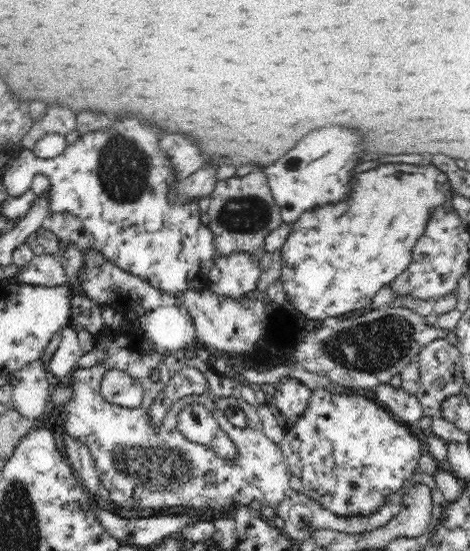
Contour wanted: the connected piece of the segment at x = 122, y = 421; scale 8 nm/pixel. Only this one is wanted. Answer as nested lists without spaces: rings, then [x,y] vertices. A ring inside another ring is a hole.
[[[119,330],[113,332],[103,332],[101,335],[104,343],[106,344],[106,349],[108,350],[109,357],[106,359],[104,365],[96,365],[90,368],[80,368],[78,367],[73,371],[68,383],[73,387],[73,396],[70,401],[67,401],[61,409],[61,417],[64,422],[63,429],[68,435],[71,435],[74,439],[78,441],[83,441],[89,448],[94,458],[96,469],[102,482],[109,493],[110,502],[112,502],[112,510],[120,509],[160,509],[160,507],[226,507],[233,504],[242,504],[248,506],[252,501],[259,501],[262,505],[266,507],[272,507],[277,515],[280,515],[284,521],[288,520],[290,517],[290,509],[296,505],[302,505],[309,507],[312,511],[312,523],[313,529],[319,530],[321,528],[330,528],[345,534],[356,535],[363,534],[366,532],[374,531],[383,525],[386,525],[393,517],[399,515],[400,510],[403,506],[404,495],[408,493],[408,490],[415,484],[430,485],[431,488],[431,499],[434,499],[434,511],[432,511],[432,517],[434,519],[440,519],[445,512],[445,509],[450,505],[444,497],[442,497],[442,492],[436,486],[434,477],[430,478],[425,475],[420,470],[416,471],[415,474],[406,480],[406,483],[397,491],[397,494],[392,495],[388,498],[385,506],[380,507],[377,512],[367,516],[337,516],[336,514],[328,511],[325,507],[320,506],[316,501],[313,501],[310,497],[307,497],[301,492],[296,492],[294,489],[290,488],[290,477],[293,473],[289,468],[289,463],[287,462],[287,457],[283,454],[281,446],[272,442],[263,432],[262,432],[262,422],[256,413],[256,408],[251,406],[246,401],[243,401],[241,396],[241,389],[243,383],[240,379],[231,379],[226,375],[221,375],[215,373],[207,363],[201,361],[197,357],[182,358],[181,355],[160,355],[155,352],[153,345],[145,337],[140,335],[135,335],[129,333],[128,335],[120,332]],[[181,366],[194,367],[198,369],[206,379],[206,391],[200,393],[200,395],[195,395],[193,397],[186,397],[185,400],[175,401],[166,408],[166,417],[163,419],[163,424],[159,427],[159,430],[152,430],[150,424],[148,424],[148,409],[150,405],[154,403],[154,399],[157,397],[173,376],[176,369]],[[110,369],[116,369],[120,371],[125,371],[133,377],[136,381],[140,382],[140,385],[144,388],[144,395],[140,407],[137,408],[127,408],[119,405],[111,404],[109,401],[104,399],[101,394],[101,379],[104,373]],[[157,369],[161,374],[161,378],[158,381],[152,380],[150,378],[150,373]],[[229,396],[234,396],[238,401],[241,402],[241,407],[243,408],[247,419],[249,421],[249,426],[245,429],[240,429],[238,427],[233,427],[230,421],[222,414],[220,409],[216,408],[214,401],[218,398],[225,398]],[[185,402],[206,404],[206,406],[211,407],[212,416],[217,420],[222,431],[226,432],[226,435],[234,442],[237,447],[237,456],[233,462],[228,462],[228,460],[222,460],[222,458],[216,456],[214,451],[210,448],[200,444],[194,443],[186,439],[180,430],[176,428],[176,421],[178,413]],[[214,471],[214,483],[206,483],[206,473]]]

